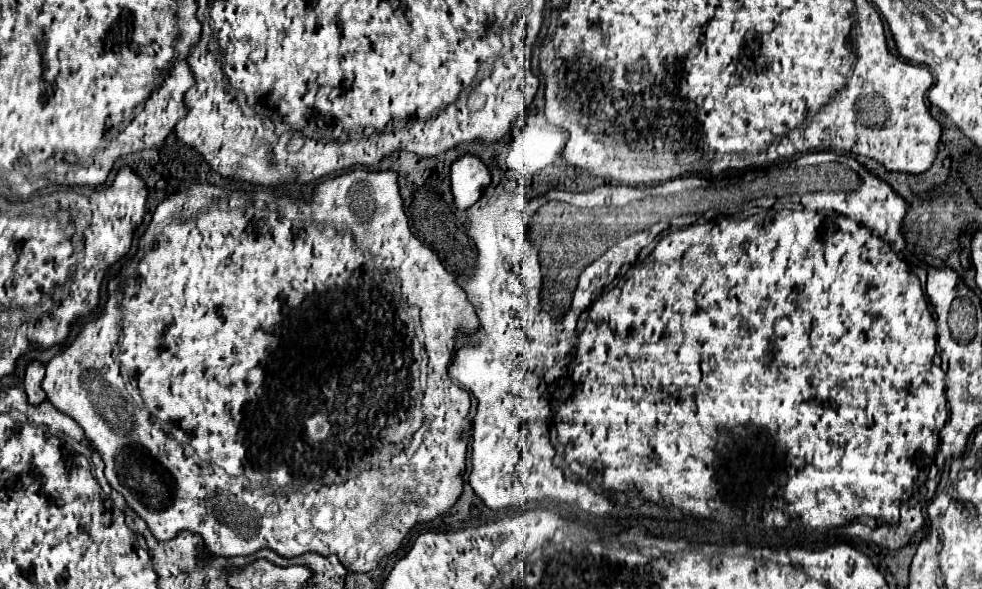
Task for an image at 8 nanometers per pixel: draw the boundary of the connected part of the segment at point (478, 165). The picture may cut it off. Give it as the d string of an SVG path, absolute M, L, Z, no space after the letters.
M465 153L451 165L451 187L455 195L455 205L459 209L469 209L489 187L491 175L483 161L473 155Z

